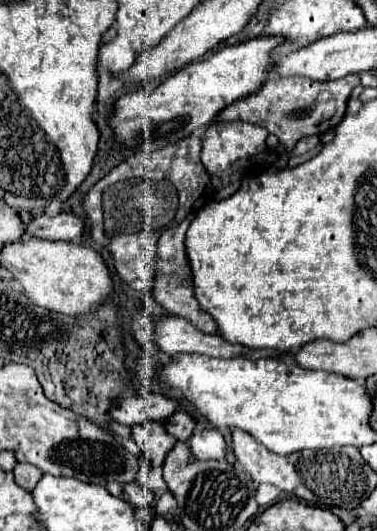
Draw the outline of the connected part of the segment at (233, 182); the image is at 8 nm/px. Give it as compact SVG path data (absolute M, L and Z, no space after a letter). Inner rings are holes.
M212 122L206 130L204 136L204 144L202 144L202 164L206 166L212 184L216 188L216 198L228 198L232 196L238 188L240 188L240 180L246 174L246 170L250 168L250 158L262 154L268 150L266 146L266 138L268 132L260 126L252 126L248 122Z

